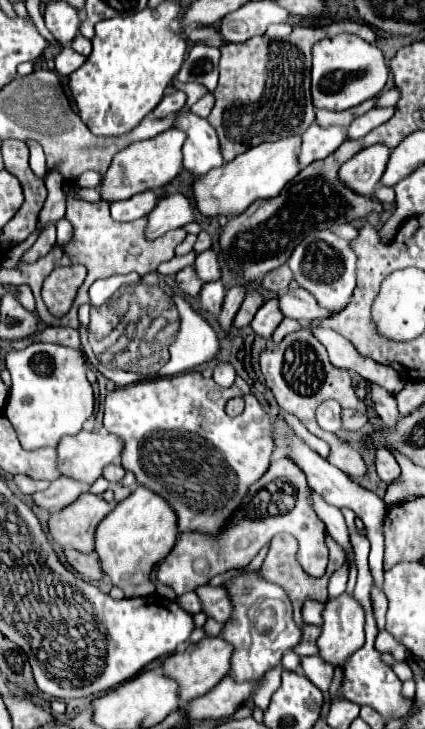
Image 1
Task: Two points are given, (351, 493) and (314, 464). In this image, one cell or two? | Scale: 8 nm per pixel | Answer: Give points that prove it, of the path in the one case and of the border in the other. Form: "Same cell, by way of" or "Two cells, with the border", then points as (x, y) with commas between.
Same cell, by way of (333, 476)

